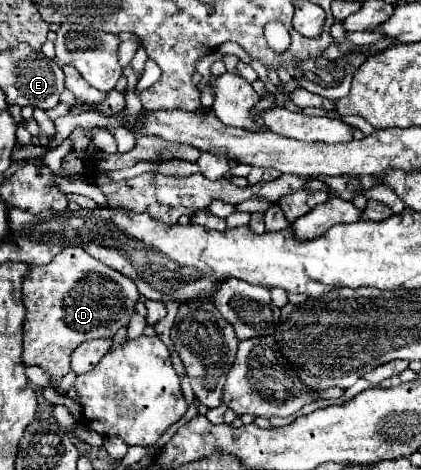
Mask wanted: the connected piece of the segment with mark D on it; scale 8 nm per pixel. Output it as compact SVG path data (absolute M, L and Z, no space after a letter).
M63 248L53 262L45 266L31 268L29 276L23 282L23 296L25 296L25 334L23 334L23 362L27 366L41 366L53 376L53 386L69 372L69 354L83 344L85 340L93 338L111 338L119 328L127 328L131 316L135 314L135 304L139 302L139 290L131 278L121 276L121 272L97 262L91 254L81 248Z

